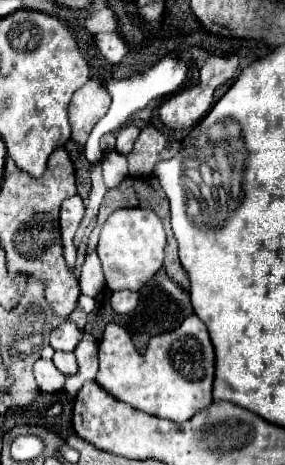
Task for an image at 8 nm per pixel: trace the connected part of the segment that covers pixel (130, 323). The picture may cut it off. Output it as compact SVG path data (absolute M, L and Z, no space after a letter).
M160 269L140 291L140 303L138 303L138 309L130 315L112 315L110 313L110 319L118 325L122 325L130 335L132 335L132 341L136 345L138 351L144 351L150 337L158 335L158 333L166 333L166 331L174 331L186 317L190 317L194 313L192 305L190 305L190 295L188 291L184 291L178 283L174 283L164 269Z

